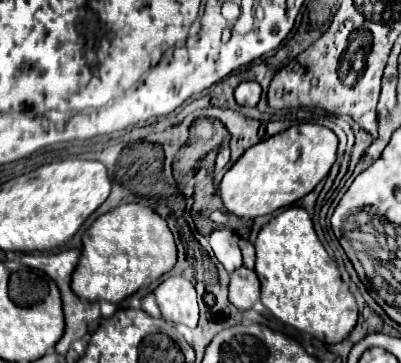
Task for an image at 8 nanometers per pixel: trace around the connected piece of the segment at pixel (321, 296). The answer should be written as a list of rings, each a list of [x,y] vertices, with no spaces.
[[[290,206],[274,216],[254,242],[256,274],[262,284],[260,302],[284,324],[312,334],[324,344],[342,342],[358,320],[358,306],[342,282],[336,262],[320,244],[304,208]]]

